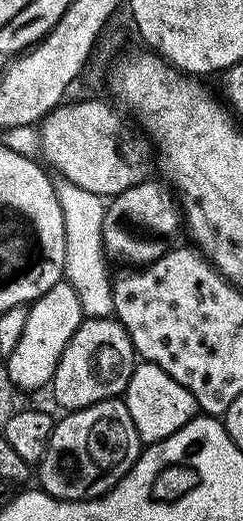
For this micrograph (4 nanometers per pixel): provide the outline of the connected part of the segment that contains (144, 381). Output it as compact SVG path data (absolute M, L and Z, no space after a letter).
M137 364L130 375L130 383L122 394L122 400L130 411L130 419L134 419L134 427L138 427L138 435L145 446L156 445L162 439L174 435L186 423L197 416L196 400L178 379L170 379L166 371L157 365Z

